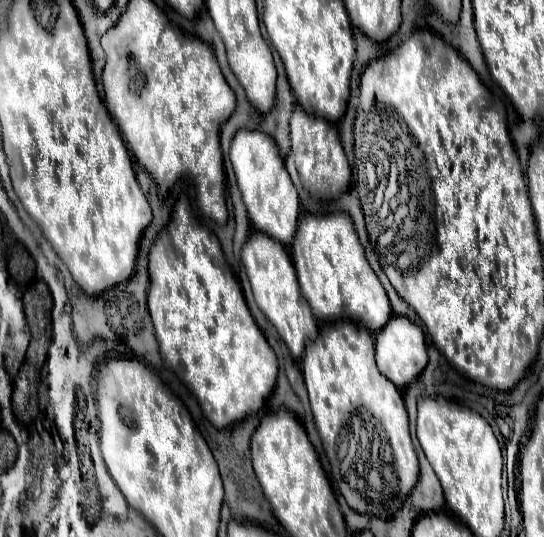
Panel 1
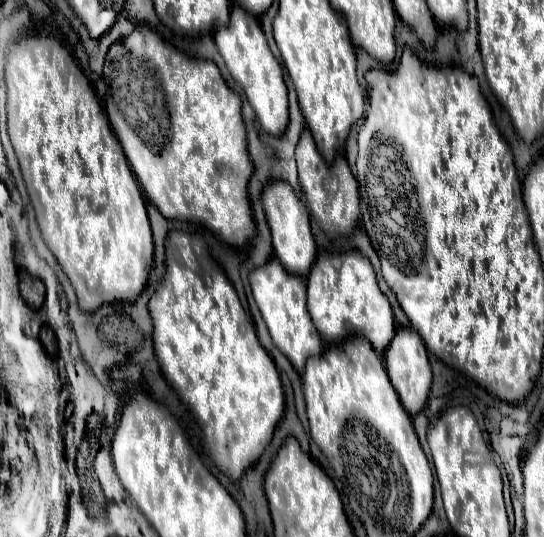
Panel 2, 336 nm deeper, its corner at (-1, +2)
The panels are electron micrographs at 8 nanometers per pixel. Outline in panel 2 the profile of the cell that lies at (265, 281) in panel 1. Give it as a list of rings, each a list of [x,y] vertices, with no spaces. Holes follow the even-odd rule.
[[[271,258],[267,264],[257,266],[249,272],[249,284],[253,298],[259,306],[259,312],[269,328],[269,334],[275,346],[289,358],[295,370],[301,374],[307,358],[321,352],[321,338],[315,330],[311,316],[307,312],[307,286],[305,278],[299,274],[289,274],[277,258]]]

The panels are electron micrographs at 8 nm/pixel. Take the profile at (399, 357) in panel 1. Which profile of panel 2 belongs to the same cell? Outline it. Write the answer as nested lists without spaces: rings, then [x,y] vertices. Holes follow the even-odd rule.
[[[399,328],[393,336],[393,340],[389,342],[389,346],[383,352],[385,358],[385,370],[389,374],[389,380],[395,388],[395,392],[399,394],[399,400],[403,404],[403,408],[415,416],[427,396],[429,396],[429,388],[431,388],[431,366],[429,366],[429,356],[427,356],[427,348],[421,340],[421,336],[413,330],[413,328]]]

